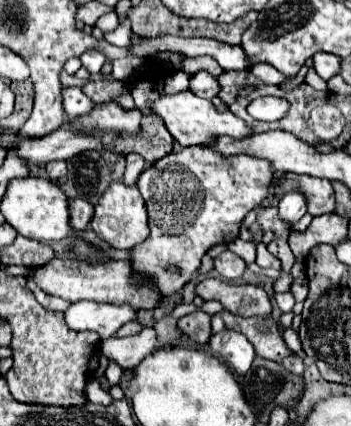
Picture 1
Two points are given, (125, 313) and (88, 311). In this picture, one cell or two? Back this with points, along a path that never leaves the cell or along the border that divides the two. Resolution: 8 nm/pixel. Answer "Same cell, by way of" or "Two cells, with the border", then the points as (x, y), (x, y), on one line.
Same cell, by way of (107, 313)

